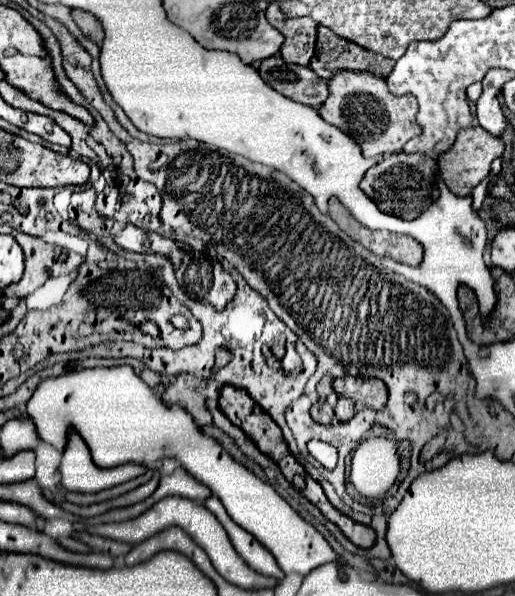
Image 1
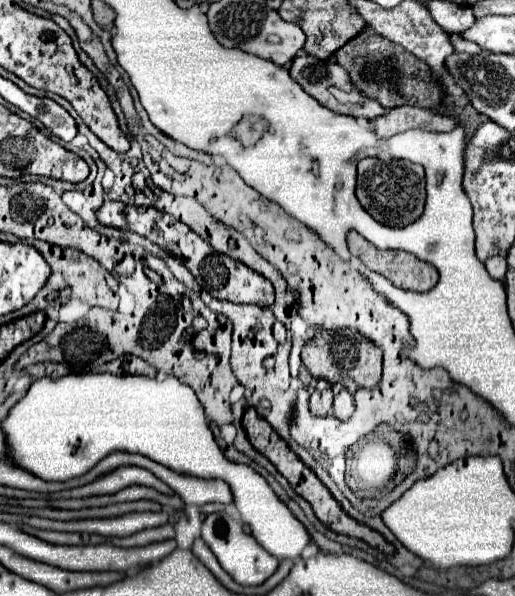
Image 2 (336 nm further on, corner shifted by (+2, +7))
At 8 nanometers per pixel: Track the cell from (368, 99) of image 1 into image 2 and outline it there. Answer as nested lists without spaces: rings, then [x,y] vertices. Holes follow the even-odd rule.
[[[400,106],[388,110],[386,116],[380,116],[378,122],[370,120],[376,128],[376,136],[380,138],[390,138],[394,134],[412,130],[412,128],[422,128],[430,132],[450,132],[456,128],[458,120],[456,116],[442,116],[434,110],[424,110],[418,106]]]

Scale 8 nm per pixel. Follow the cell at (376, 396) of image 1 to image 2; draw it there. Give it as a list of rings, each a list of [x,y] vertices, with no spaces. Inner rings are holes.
[[[352,328],[318,332],[314,340],[310,338],[302,348],[302,362],[314,378],[322,378],[332,384],[354,382],[362,388],[374,388],[382,376],[382,350]]]

